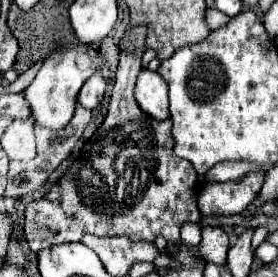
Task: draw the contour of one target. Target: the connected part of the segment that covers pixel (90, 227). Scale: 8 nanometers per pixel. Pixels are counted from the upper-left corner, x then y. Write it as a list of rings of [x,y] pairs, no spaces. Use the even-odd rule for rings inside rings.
[[[148,26],[128,28],[120,40],[120,64],[102,126],[84,144],[80,158],[70,164],[68,172],[40,200],[32,200],[26,206],[24,236],[34,254],[44,250],[44,246],[80,242],[84,234],[94,234],[128,236],[148,242],[154,242],[156,236],[164,236],[168,254],[174,256],[178,246],[172,246],[172,242],[180,240],[180,226],[198,222],[198,174],[188,160],[174,154],[170,134],[172,122],[158,122],[144,114],[132,92],[136,76],[142,70],[146,30]],[[98,148],[120,148],[120,152],[118,158],[110,162],[110,156],[98,158]]]

